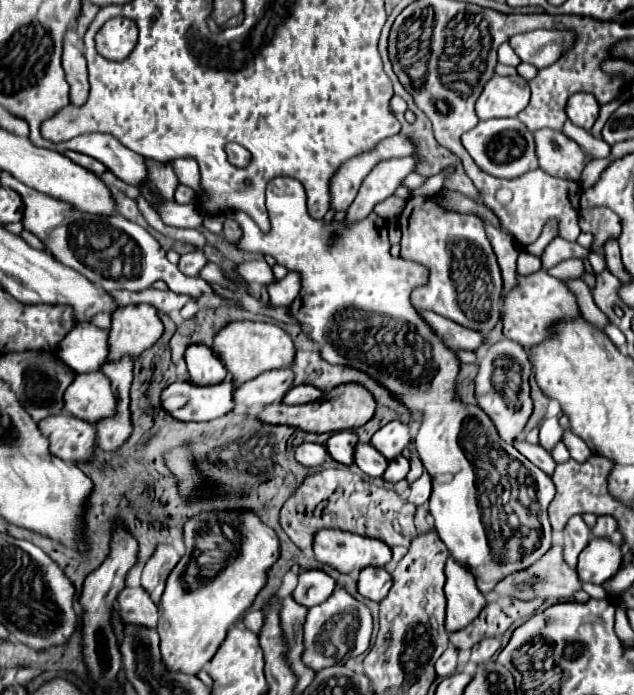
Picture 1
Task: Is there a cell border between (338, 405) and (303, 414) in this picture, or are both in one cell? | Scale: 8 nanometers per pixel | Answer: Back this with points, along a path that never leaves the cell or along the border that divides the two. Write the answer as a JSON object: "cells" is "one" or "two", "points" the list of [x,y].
{"cells":"one","points":[[337,412]]}

